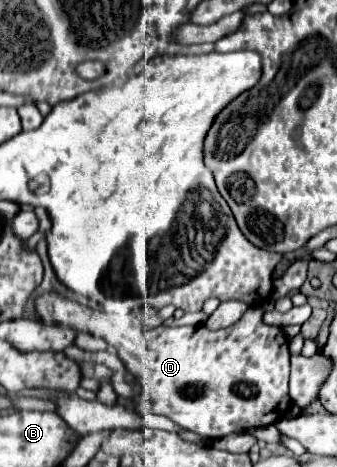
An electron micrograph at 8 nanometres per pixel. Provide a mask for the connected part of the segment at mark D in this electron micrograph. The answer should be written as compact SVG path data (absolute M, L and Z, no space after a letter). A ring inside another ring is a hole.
M53 291L37 297L35 313L41 319L41 323L67 325L75 331L83 331L83 333L89 333L93 337L101 337L103 341L107 341L115 349L115 353L119 355L119 359L123 361L127 371L135 377L141 387L145 387L142 392L151 397L153 413L165 415L171 421L179 423L181 427L185 427L193 433L199 433L203 437L209 437L213 441L213 439L221 439L221 437L237 433L237 431L273 425L291 407L289 339L287 339L283 327L263 323L261 307L249 307L245 311L245 315L235 325L231 325L227 329L217 329L217 331L211 331L205 325L195 325L195 327L159 325L155 329L145 329L143 321L132 315L133 310L145 305L145 301L139 297L105 297L103 303L97 303L95 299L89 299L75 291L71 291L71 293L77 295L75 301L69 301L67 297L53 293ZM124 313L130 314L127 319L125 319Z

